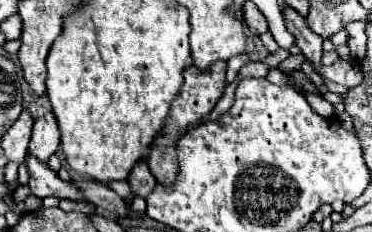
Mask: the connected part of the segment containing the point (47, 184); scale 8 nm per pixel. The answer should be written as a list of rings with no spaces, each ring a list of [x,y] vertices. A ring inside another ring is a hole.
[[[27,153],[27,159],[25,159],[27,167],[29,167],[29,173],[31,173],[31,179],[29,179],[29,189],[33,195],[37,197],[59,197],[59,199],[71,199],[71,201],[81,201],[85,205],[91,205],[87,203],[87,199],[83,197],[83,193],[79,193],[79,187],[73,185],[73,183],[67,183],[63,179],[59,179],[57,173],[53,173],[43,161],[39,161],[35,155]]]

